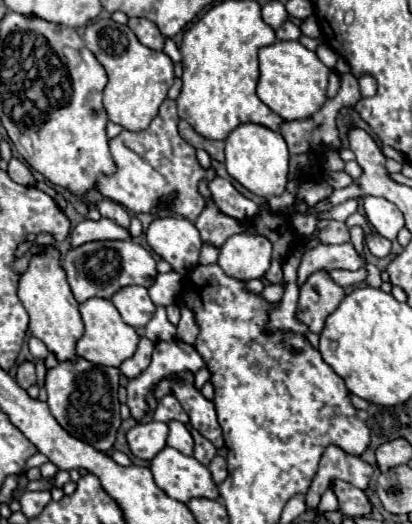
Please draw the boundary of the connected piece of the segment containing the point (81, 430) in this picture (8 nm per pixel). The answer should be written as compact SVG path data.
M85 359L61 361L57 367L47 371L47 381L45 381L47 405L53 417L67 433L93 445L103 453L113 449L115 435L121 425L119 399L117 399L119 375L121 371L117 367L93 365L91 361Z

